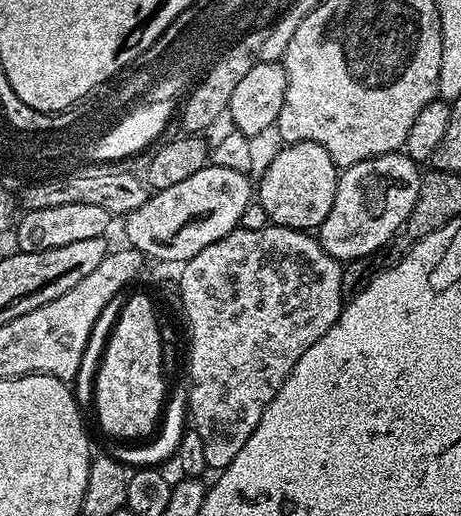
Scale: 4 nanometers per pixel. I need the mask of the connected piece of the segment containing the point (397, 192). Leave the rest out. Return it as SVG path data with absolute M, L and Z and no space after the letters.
M403 151L371 157L343 170L336 183L334 207L318 230L320 246L341 263L385 248L391 242L388 240L405 228L418 199L421 176L421 166Z

